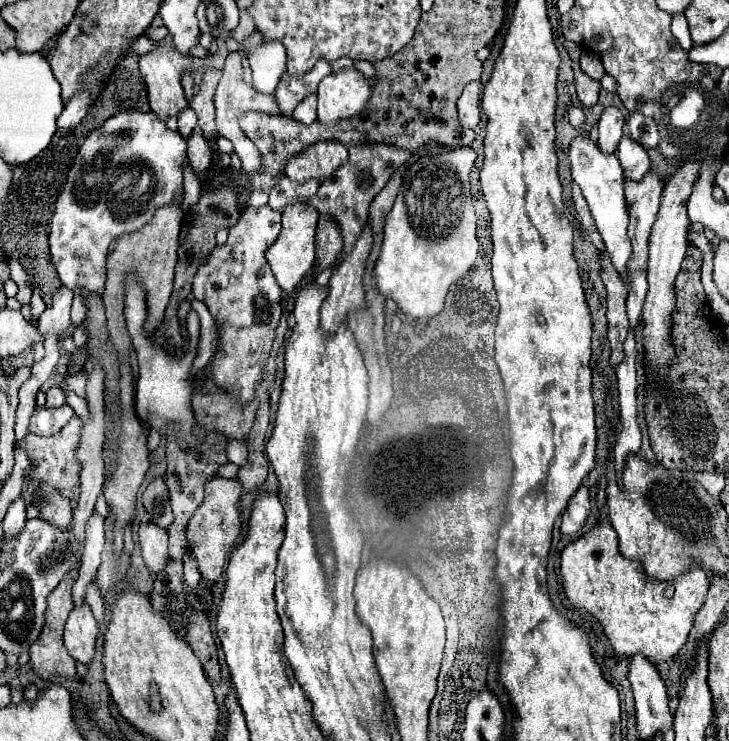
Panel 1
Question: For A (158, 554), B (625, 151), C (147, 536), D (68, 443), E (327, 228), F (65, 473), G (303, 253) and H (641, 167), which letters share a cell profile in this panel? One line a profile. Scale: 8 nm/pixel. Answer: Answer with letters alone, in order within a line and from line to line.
A C
B H
D F
E
G

